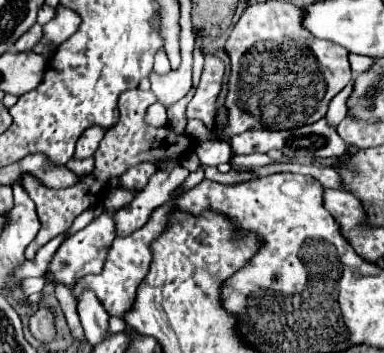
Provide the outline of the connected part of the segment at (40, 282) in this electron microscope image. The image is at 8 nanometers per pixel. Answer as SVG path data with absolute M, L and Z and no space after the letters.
M38 277L38 279L26 279L22 283L22 289L26 295L32 295L32 293L40 293L46 285L46 277Z

